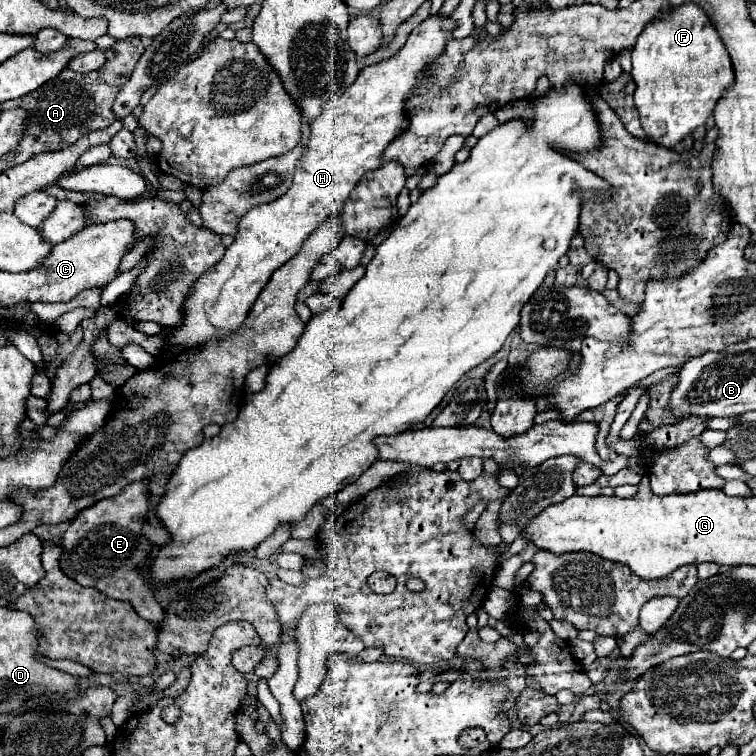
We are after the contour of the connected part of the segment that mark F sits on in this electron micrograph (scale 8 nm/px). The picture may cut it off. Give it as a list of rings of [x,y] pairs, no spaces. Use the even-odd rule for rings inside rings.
[[[682,3],[678,7],[670,7],[666,13],[658,13],[640,33],[638,45],[632,49],[632,77],[636,81],[634,103],[640,113],[640,121],[644,131],[652,141],[664,147],[676,145],[682,137],[690,135],[696,127],[704,125],[712,115],[722,91],[732,85],[734,71],[730,63],[730,55],[710,23],[704,9],[696,3]]]

